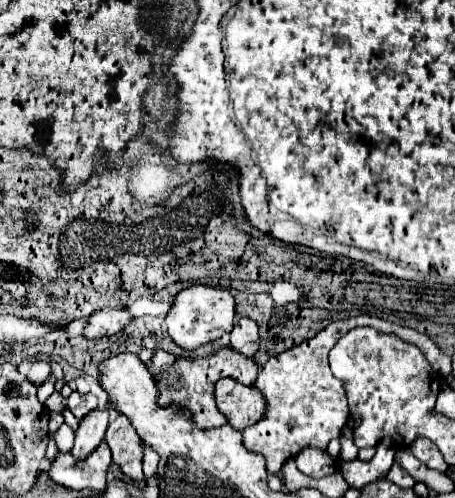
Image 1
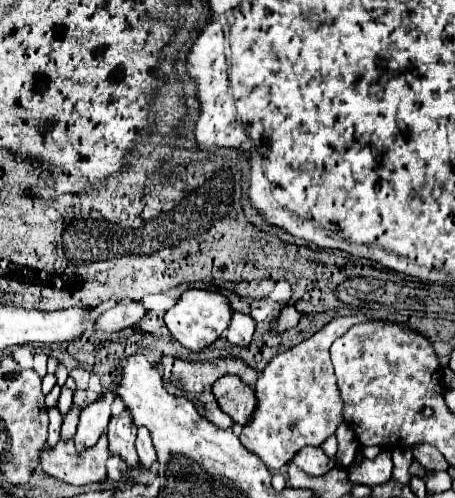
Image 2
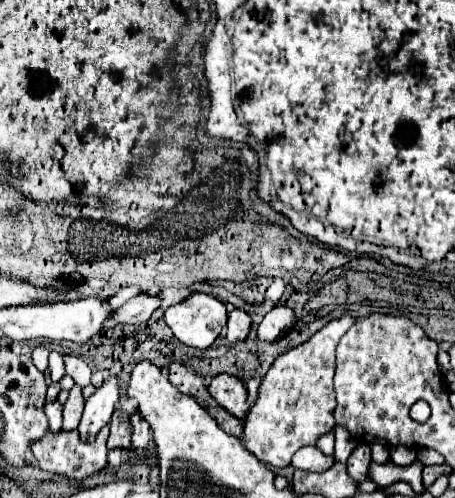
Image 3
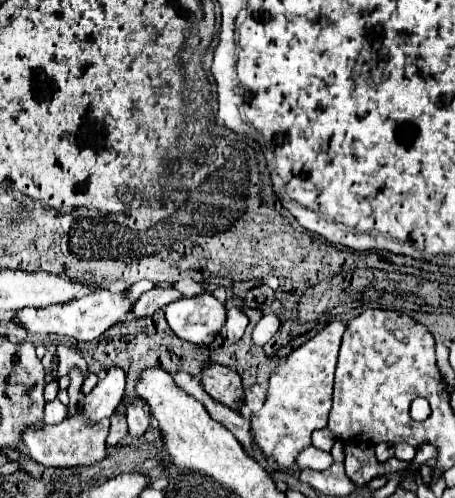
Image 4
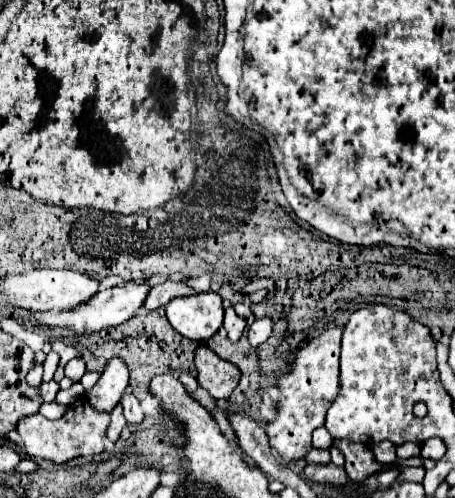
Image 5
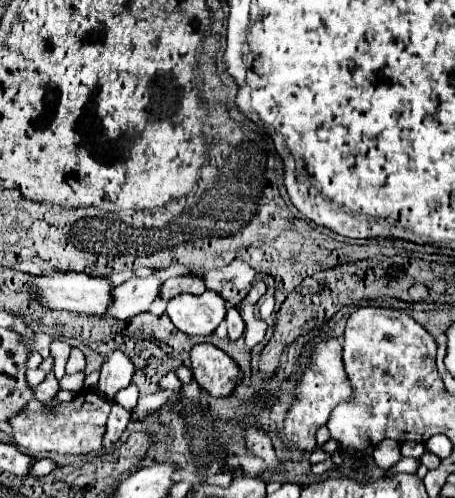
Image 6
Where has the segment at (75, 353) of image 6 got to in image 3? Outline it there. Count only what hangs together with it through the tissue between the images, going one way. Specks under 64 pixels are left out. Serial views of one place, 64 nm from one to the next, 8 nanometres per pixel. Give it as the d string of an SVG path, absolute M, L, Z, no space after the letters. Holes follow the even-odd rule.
M74 386L70 390L70 398L64 406L64 424L62 428L64 430L74 430L80 422L80 416L82 416L82 410L84 410L84 400L82 400L82 392L80 392L80 386Z

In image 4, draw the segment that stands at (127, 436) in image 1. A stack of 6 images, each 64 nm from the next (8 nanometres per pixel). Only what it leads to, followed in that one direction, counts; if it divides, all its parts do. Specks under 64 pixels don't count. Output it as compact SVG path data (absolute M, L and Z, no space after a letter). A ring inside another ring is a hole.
M120 406L114 414L112 414L112 426L110 426L110 434L108 434L108 446L116 446L120 444L126 434L128 434L128 424L126 424L126 410L124 406Z

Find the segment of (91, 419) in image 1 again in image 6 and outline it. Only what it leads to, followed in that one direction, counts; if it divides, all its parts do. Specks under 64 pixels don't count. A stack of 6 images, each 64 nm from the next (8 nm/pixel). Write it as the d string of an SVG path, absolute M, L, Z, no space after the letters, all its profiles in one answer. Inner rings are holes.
M116 350L100 370L100 382L96 386L96 394L108 402L114 402L116 392L120 392L130 384L132 372L134 364L130 362L130 358L124 352Z

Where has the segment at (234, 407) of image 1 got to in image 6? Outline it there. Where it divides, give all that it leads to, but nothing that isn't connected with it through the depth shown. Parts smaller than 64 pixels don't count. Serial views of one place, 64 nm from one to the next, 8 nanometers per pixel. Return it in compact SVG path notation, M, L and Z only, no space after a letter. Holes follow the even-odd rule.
M212 344L192 348L194 380L214 398L230 396L238 382L238 364Z

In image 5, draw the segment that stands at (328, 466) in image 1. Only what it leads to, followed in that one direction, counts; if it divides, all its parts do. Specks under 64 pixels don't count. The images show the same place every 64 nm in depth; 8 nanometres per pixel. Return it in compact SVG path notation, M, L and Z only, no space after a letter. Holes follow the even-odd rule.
M312 448L304 456L304 460L306 460L306 464L328 464L331 461L331 456L328 450L316 450L316 448Z

